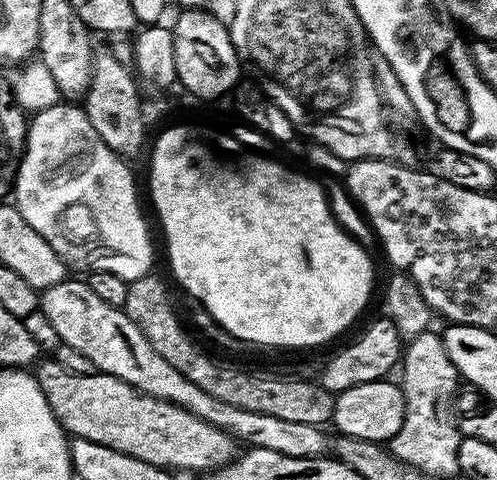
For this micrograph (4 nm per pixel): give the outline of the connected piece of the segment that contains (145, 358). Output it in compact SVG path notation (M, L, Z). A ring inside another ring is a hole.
M65 280L46 288L40 296L40 309L44 311L46 320L54 324L58 336L62 336L70 348L78 348L86 360L94 363L99 373L126 380L126 384L144 394L186 408L194 416L222 428L241 443L248 442L244 444L249 447L270 448L270 452L282 452L282 456L303 458L319 458L329 453L330 438L323 434L325 431L319 426L297 424L294 420L265 416L262 412L246 412L246 408L234 408L234 404L226 404L226 400L214 400L214 396L202 392L198 384L190 384L178 368L166 364L166 360L154 352L150 340L142 336L138 324L131 322L123 309L105 304L100 297L94 296L87 281Z

